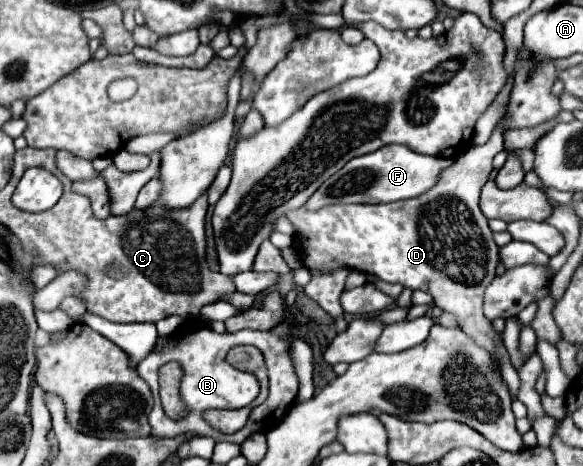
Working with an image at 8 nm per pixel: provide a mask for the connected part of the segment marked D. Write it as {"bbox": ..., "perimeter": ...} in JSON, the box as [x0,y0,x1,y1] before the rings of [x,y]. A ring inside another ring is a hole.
{"bbox":[286,118,504,370],"perimeter":[[[504,118],[496,124],[492,138],[484,146],[470,146],[464,154],[458,156],[458,160],[446,168],[446,174],[442,174],[442,182],[434,186],[434,190],[428,190],[426,194],[402,200],[402,202],[388,202],[378,206],[358,206],[358,204],[334,204],[324,206],[320,210],[308,210],[306,206],[300,206],[296,210],[288,210],[286,218],[294,226],[294,240],[300,248],[302,262],[310,270],[338,270],[338,268],[352,268],[362,270],[366,274],[378,276],[384,282],[398,282],[404,288],[410,290],[424,290],[434,298],[434,304],[442,312],[450,312],[456,316],[456,322],[460,330],[464,330],[468,336],[474,338],[474,342],[482,348],[486,348],[492,356],[492,362],[500,370],[500,360],[496,354],[496,344],[502,342],[502,332],[494,330],[492,322],[482,314],[482,296],[486,286],[496,276],[498,266],[498,246],[492,240],[492,230],[488,228],[488,218],[482,214],[478,200],[480,190],[486,184],[490,172],[492,172],[492,158],[504,150]]]}

